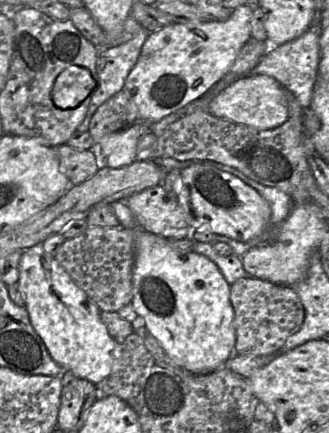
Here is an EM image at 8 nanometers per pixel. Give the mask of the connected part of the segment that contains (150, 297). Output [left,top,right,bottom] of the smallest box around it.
[111,201,236,374]

